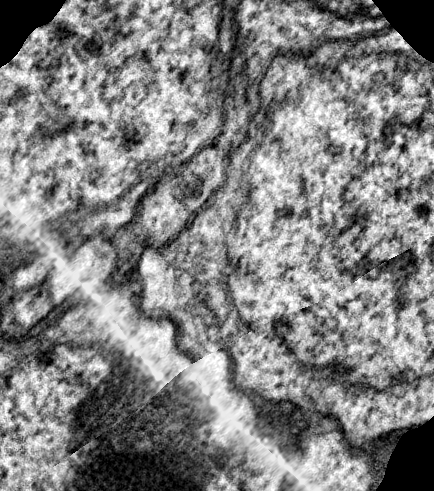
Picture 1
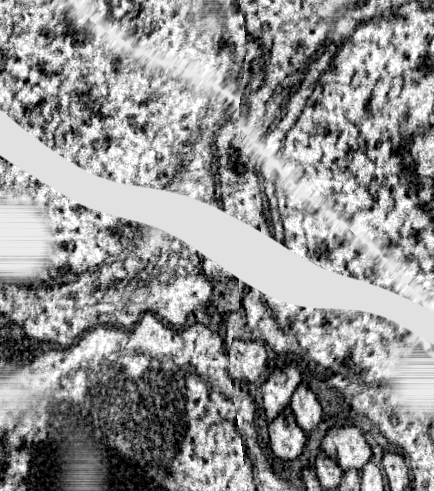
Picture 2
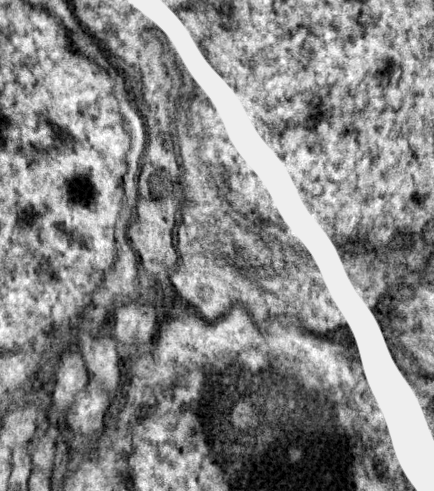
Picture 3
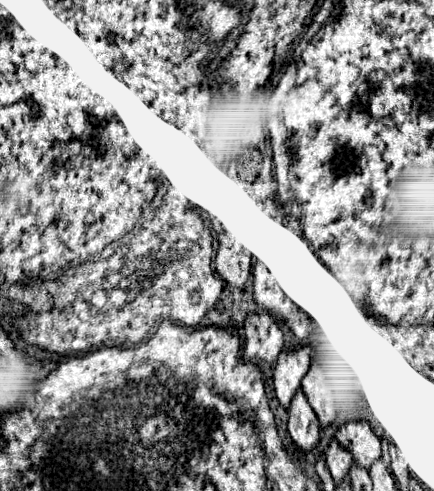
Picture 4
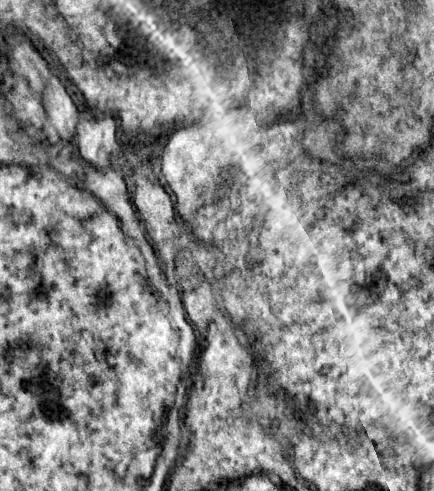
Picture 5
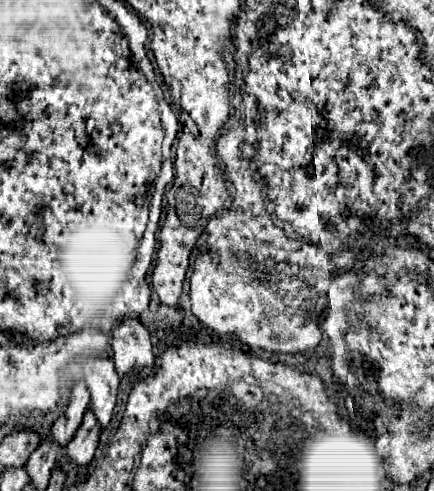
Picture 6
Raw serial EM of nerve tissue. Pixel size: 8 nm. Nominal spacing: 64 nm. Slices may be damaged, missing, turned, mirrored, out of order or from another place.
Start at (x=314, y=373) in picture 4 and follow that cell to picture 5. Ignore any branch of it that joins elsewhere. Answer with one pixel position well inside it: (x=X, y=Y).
(x=30, y=107)

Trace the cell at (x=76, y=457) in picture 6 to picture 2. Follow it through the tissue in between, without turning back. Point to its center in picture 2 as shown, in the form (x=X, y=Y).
(x=286, y=442)

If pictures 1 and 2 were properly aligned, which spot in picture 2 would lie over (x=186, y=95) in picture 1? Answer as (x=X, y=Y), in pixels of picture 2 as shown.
(x=313, y=141)

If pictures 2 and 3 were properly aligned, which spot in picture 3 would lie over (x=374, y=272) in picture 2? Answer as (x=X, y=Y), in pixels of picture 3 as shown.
(x=23, y=254)

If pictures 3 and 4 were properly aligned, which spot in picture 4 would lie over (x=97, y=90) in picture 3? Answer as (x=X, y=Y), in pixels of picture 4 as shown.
(x=319, y=60)

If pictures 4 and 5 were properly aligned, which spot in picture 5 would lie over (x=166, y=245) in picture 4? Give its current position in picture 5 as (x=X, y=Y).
(x=223, y=204)

